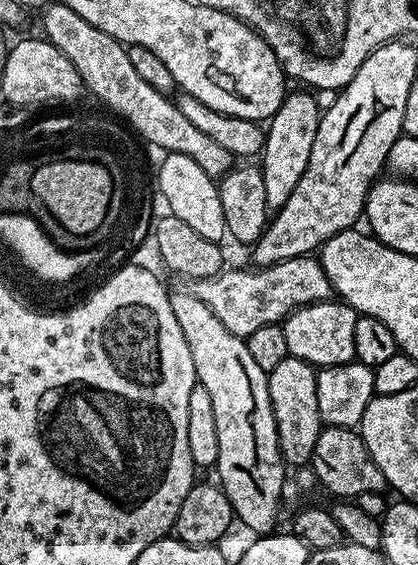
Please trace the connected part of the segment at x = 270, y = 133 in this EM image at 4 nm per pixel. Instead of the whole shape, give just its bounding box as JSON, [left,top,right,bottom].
[261,91,321,210]

